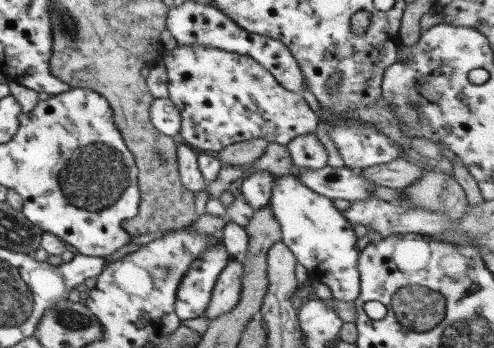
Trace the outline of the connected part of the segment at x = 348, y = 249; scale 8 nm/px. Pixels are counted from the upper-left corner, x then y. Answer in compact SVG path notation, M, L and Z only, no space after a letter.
M291 173L275 176L269 204L279 222L282 242L293 252L296 261L307 269L311 282L320 280L330 287L333 298L354 302L360 292L359 237L353 224L335 208L333 200L315 193Z

